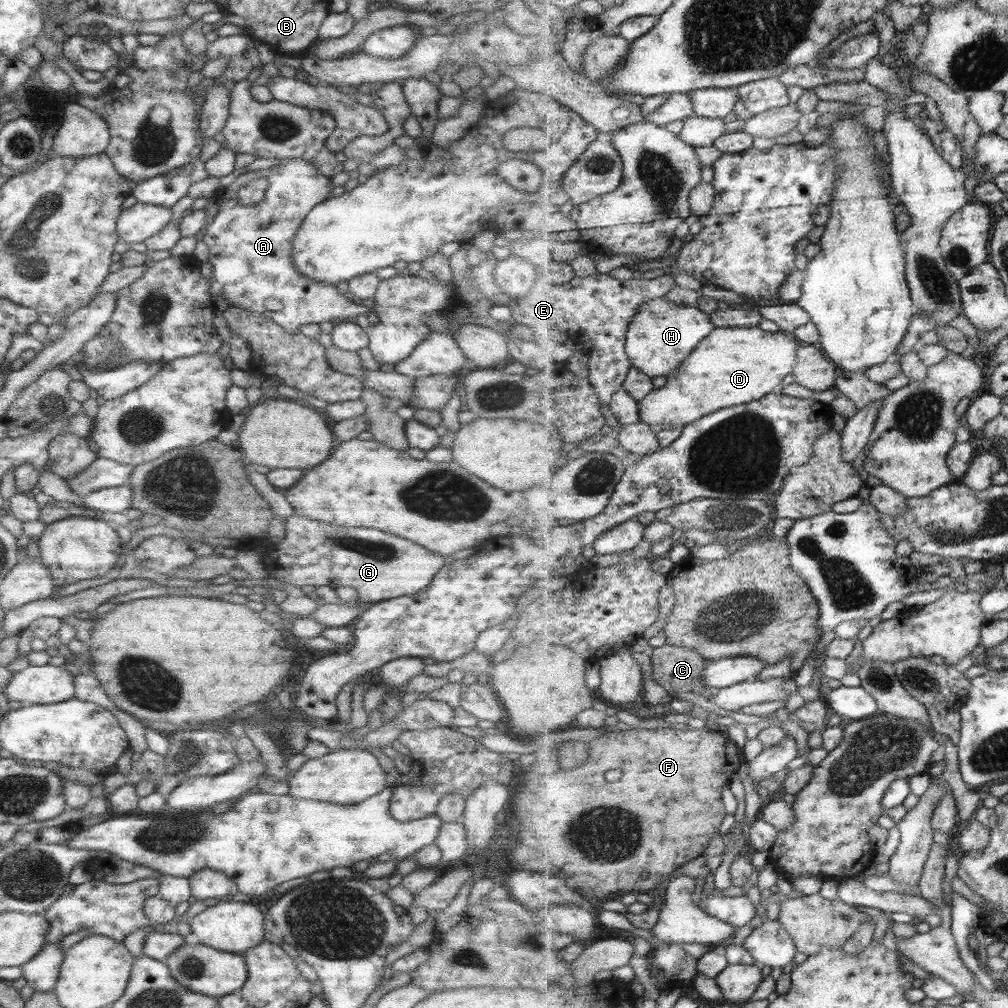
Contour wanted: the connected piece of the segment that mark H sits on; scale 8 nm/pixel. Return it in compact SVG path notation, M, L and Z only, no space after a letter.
M664 297L643 304L628 327L626 352L631 365L647 376L668 376L717 328L709 313L698 306L677 305Z

